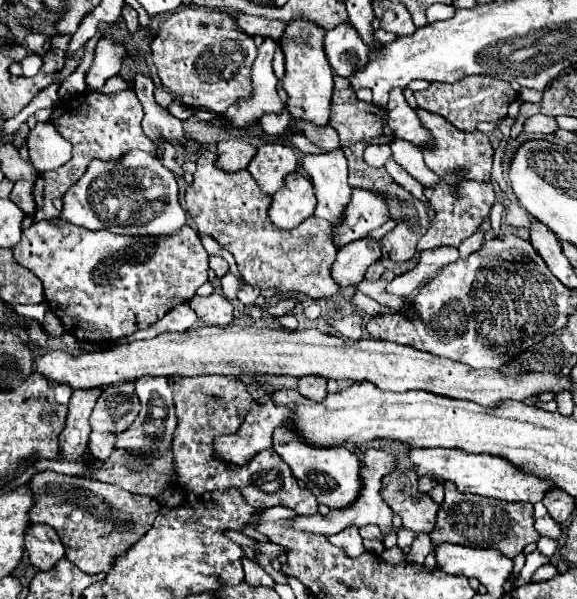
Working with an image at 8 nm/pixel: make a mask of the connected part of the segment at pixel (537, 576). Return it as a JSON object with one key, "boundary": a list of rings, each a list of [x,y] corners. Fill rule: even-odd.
{"boundary":[[[546,563],[546,565],[542,565],[542,567],[532,575],[532,581],[534,581],[534,583],[538,583],[538,581],[548,581],[548,579],[552,579],[554,575],[558,575],[558,567],[552,565],[552,563]]]}

